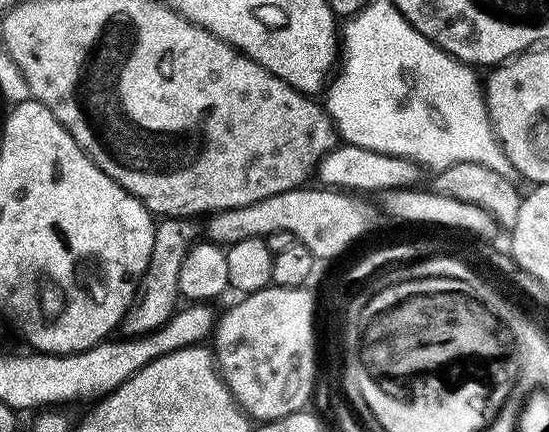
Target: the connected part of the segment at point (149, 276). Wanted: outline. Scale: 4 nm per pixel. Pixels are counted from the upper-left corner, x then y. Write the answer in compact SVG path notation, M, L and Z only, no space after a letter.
M168 217L160 220L155 226L153 235L153 255L149 255L149 267L145 267L139 284L135 287L135 297L127 313L123 316L122 332L127 335L152 333L159 329L173 316L180 304L179 276L181 263L185 263L187 250L193 245L196 222L182 217Z

